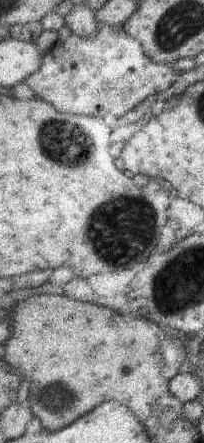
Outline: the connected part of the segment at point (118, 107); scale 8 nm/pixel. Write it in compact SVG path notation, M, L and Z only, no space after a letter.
M99 21L96 37L84 39L84 37L72 34L70 39L50 48L45 53L40 71L27 77L23 83L34 91L36 97L52 103L62 113L76 113L76 115L100 118L111 114L118 118L130 113L136 105L140 105L150 95L170 89L178 81L179 75L173 64L154 63L146 55L142 44L135 37L126 33L124 26L115 26L106 23L106 21Z

